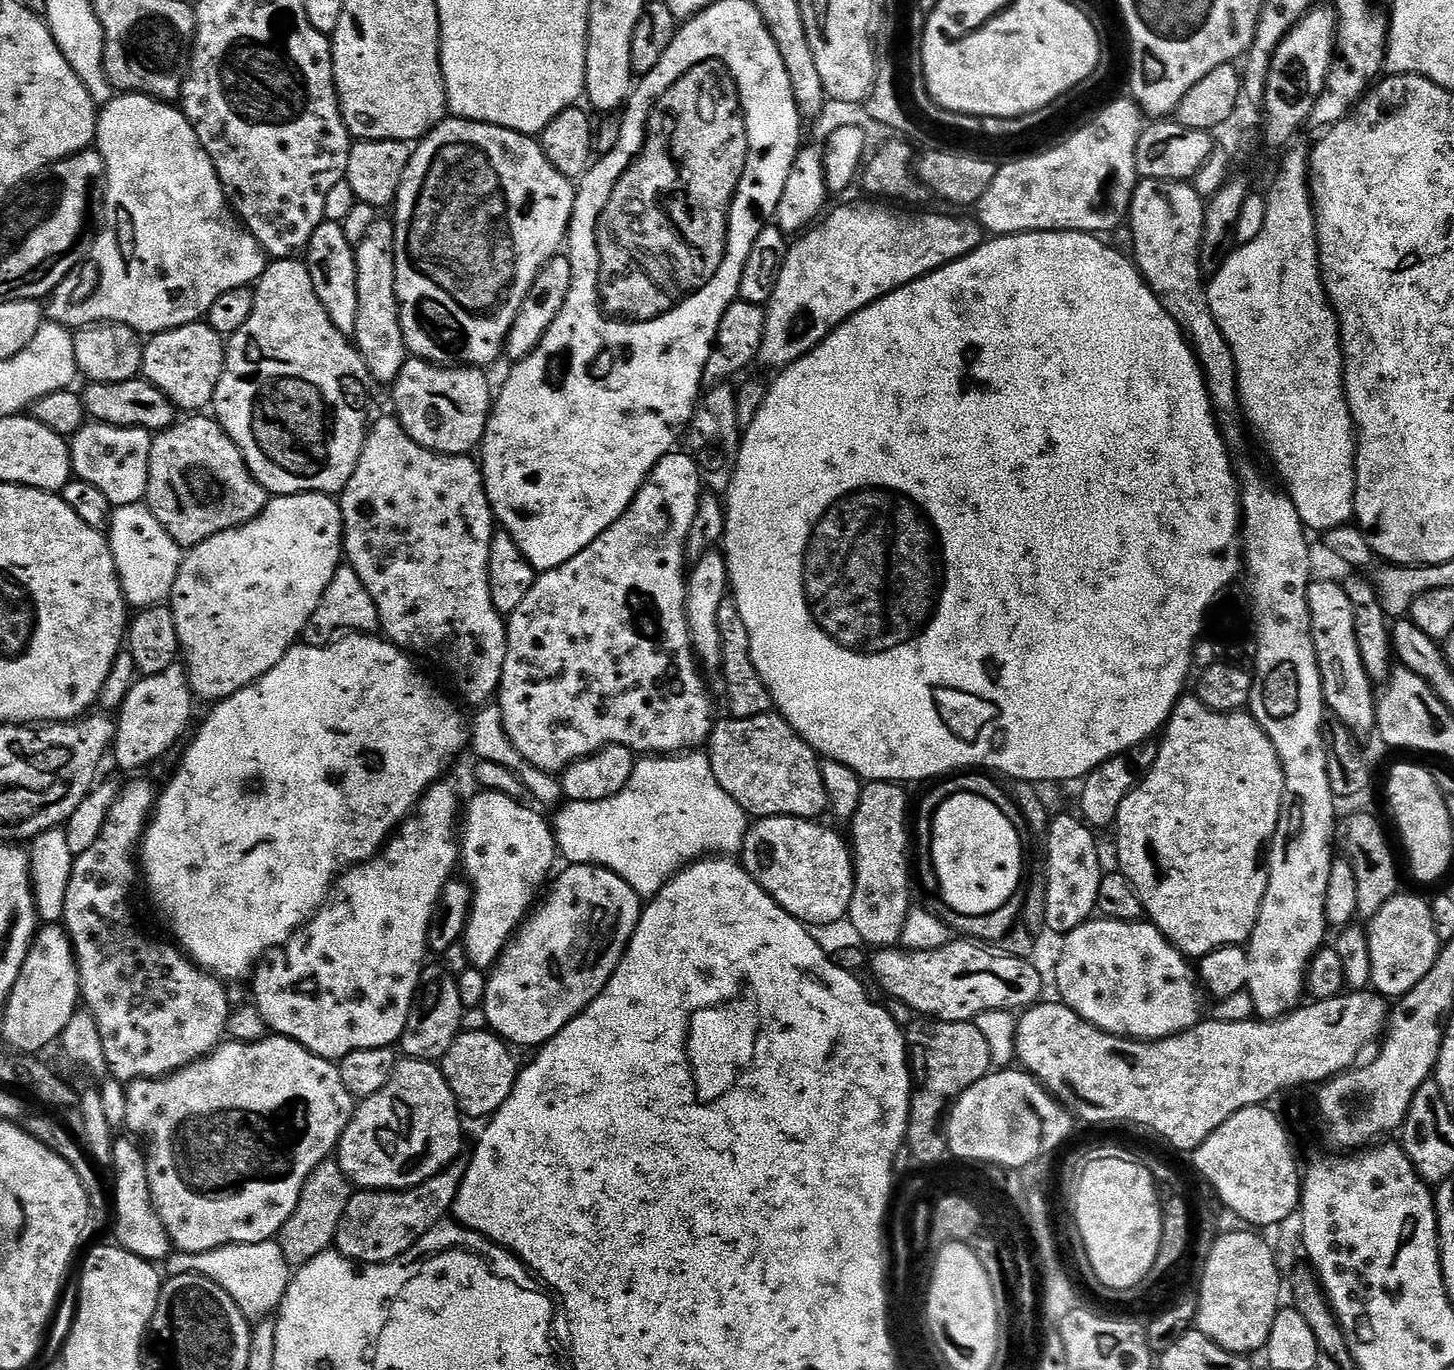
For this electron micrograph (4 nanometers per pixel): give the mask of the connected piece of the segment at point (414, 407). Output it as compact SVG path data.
M409 358L402 366L396 383L391 385L390 392L392 392L393 402L396 403L396 409L394 409L396 419L400 421L400 425L406 430L409 438L421 444L423 448L428 448L432 452L439 452L441 456L466 456L475 453L479 449L484 438L484 431L488 425L488 414L492 411L492 400L494 398L490 392L490 388L487 386L485 373L481 369L467 366L463 368L442 368L435 364L430 364L426 360Z

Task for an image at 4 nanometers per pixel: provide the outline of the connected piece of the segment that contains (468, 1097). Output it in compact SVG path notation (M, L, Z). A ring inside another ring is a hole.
M491 1030L461 1031L450 1050L446 1050L438 1067L465 1117L473 1116L483 1121L495 1114L506 1098L510 1098L510 1090L516 1085L518 1075L518 1063L511 1051L513 1049Z

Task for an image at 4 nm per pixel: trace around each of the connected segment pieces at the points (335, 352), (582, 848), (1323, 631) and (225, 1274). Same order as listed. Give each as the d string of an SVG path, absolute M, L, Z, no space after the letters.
M276 258L265 267L264 273L254 285L254 310L250 310L250 318L246 318L246 326L235 332L227 341L224 353L224 369L222 378L216 387L214 401L215 419L221 428L238 446L246 466L254 474L254 478L272 496L297 496L303 492L327 492L329 494L343 493L344 487L350 482L354 470L358 466L358 458L364 449L366 429L370 424L368 416L368 392L364 389L364 380L369 379L368 367L356 351L353 341L344 336L330 322L330 314L322 306L316 293L317 288L312 281L309 265L304 265L300 258Z
M684 750L676 754L676 762L661 762L660 756L648 754L637 759L634 770L630 774L630 782L618 794L610 798L602 798L598 802L578 802L568 800L565 808L554 819L556 847L559 855L568 859L569 865L595 864L598 868L608 868L618 878L625 880L637 896L651 898L658 895L664 885L686 866L686 858L695 861L696 850L676 850L674 842L674 808L678 796L688 794L688 784L702 784L708 780L708 772L712 767L708 761L707 751Z
M1313 579L1308 585L1308 609L1312 615L1312 641L1320 667L1320 681L1324 687L1324 703L1330 709L1331 715L1339 723L1351 729L1353 733L1372 732L1376 727L1376 705L1374 692L1372 696L1372 684L1368 681L1370 672L1364 668L1362 658L1358 650L1358 643L1355 642L1354 614L1351 613L1351 606L1343 583L1332 580Z
M275 1239L257 1244L227 1244L209 1252L173 1251L166 1260L168 1276L181 1276L196 1272L210 1278L234 1298L234 1302L245 1316L264 1318L273 1313L282 1302L288 1289L290 1265Z

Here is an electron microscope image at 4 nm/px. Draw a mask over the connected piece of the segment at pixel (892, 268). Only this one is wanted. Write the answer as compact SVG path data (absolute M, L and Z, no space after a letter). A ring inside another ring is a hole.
M868 203L872 204L848 204L845 208L834 209L832 213L829 211L819 223L809 227L797 239L801 240L793 248L791 245L785 251L784 264L776 279L772 297L766 304L759 363L775 370L787 368L820 345L828 333L833 332L843 320L848 320L858 310L910 282L944 268L950 262L961 260L980 247L986 239L984 228L972 218L955 220L952 216L899 216L888 208L879 208L876 205L879 203Z

